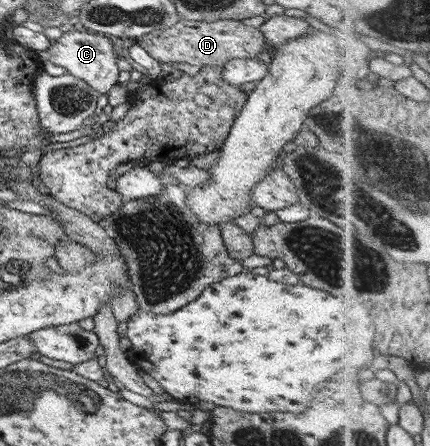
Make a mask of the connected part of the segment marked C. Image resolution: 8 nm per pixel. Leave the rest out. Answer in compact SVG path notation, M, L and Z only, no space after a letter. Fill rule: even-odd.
M74 24L62 29L61 36L39 55L41 60L46 58L52 64L62 66L70 76L79 78L99 95L107 93L115 85L119 73L118 67L116 67L117 56L108 37L87 32Z

